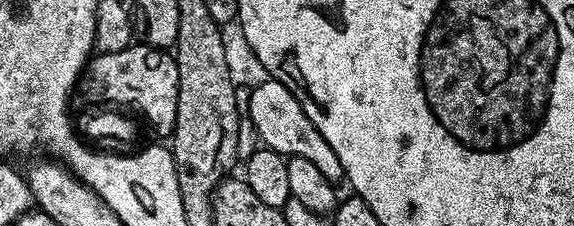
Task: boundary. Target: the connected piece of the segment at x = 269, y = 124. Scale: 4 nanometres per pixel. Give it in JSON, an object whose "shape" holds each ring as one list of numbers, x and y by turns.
{"shape":[[267,77,264,83,259,83,251,91,251,96,245,99,245,115,251,118,251,123,255,126,255,131,259,134,259,139,264,148,275,151,277,154,290,157,305,157,305,161,313,161,317,169,321,169,321,174,331,183,338,184,344,178,343,166,337,153,333,153,333,148,329,146,329,141,321,137,317,125,305,117,305,109,293,97,293,93,285,85,281,85,277,80]]}

